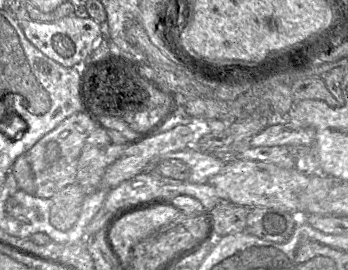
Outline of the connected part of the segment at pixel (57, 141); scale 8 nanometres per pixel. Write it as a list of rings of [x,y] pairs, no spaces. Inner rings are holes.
[[[88,111],[74,113],[25,153],[34,175],[35,196],[50,199],[64,187],[76,183],[77,165],[83,145],[98,126],[96,117]]]

